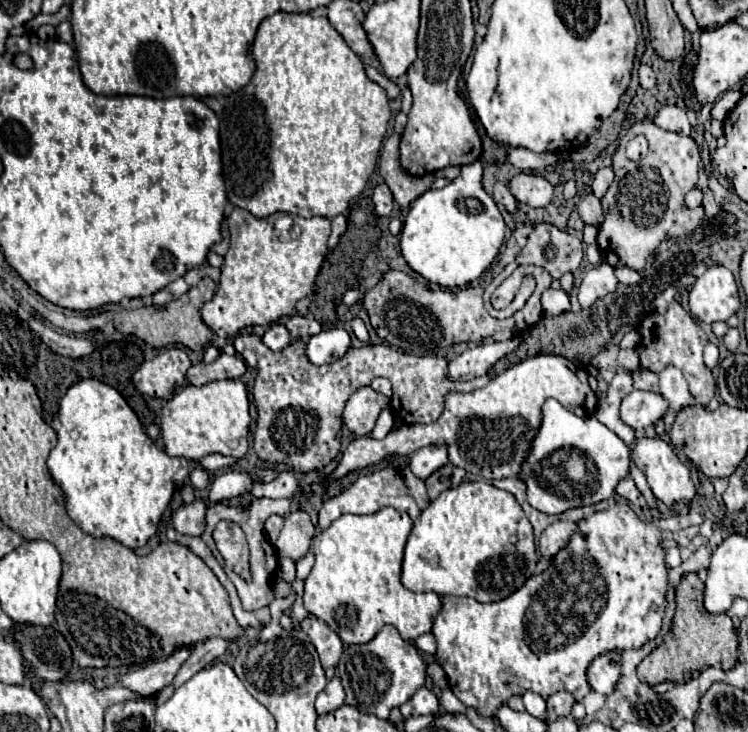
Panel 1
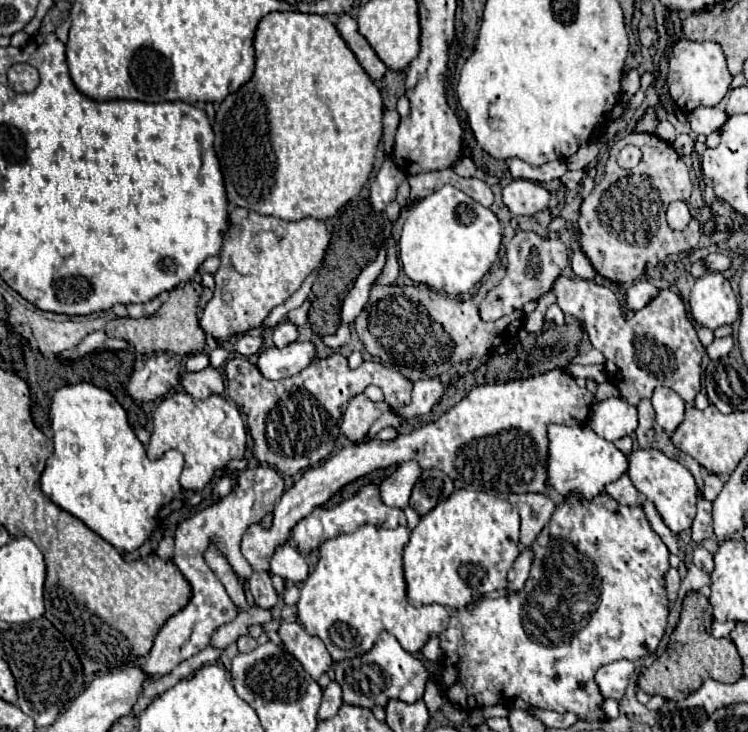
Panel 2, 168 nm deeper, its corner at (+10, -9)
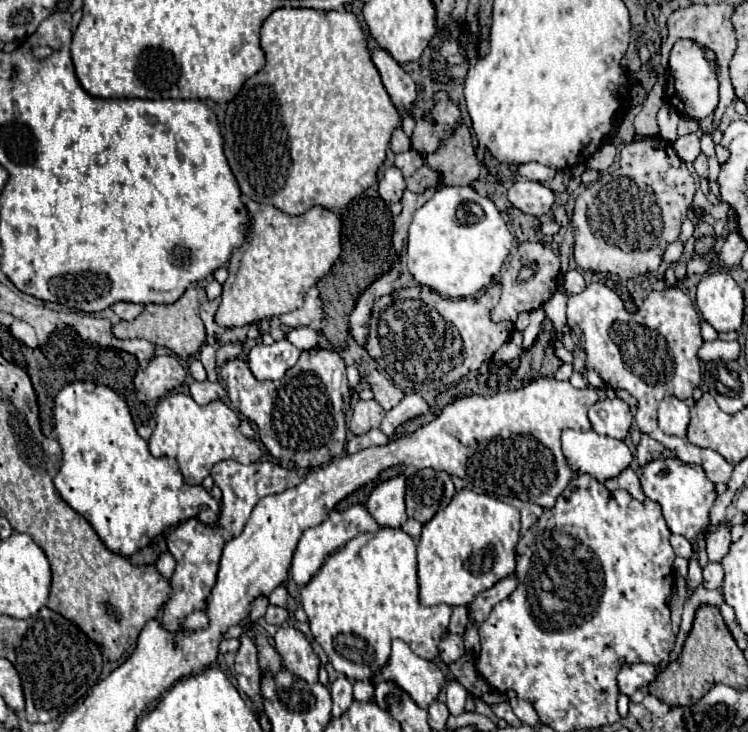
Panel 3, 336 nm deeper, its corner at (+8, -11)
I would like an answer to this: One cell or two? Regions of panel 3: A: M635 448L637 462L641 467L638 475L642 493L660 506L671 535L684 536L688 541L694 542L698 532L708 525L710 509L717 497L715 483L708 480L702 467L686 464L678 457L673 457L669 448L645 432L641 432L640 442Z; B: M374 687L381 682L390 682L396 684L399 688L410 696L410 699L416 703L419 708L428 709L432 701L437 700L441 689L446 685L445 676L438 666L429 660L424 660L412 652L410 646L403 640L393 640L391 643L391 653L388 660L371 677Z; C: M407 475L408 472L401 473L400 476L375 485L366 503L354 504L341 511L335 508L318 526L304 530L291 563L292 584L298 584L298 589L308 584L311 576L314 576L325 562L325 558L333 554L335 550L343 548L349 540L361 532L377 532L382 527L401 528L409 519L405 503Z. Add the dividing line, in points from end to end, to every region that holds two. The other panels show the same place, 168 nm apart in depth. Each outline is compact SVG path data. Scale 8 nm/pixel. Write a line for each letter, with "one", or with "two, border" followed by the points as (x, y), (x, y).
A: two, border (672, 457), (668, 455), (665, 458), (658, 456), (651, 458), (641, 467)
B: one
C: two, border (365, 503), (369, 513), (382, 526)

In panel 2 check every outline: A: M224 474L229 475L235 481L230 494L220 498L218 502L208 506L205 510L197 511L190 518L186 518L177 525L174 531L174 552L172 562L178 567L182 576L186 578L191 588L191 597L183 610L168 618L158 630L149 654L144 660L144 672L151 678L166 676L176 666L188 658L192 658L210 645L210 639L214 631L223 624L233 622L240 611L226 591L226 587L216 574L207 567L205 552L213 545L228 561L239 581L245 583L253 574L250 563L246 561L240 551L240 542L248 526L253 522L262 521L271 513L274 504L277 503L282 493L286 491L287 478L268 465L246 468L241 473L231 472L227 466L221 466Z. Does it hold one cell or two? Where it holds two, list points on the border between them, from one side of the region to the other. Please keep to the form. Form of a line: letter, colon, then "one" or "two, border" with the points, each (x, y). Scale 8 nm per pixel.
A: one

